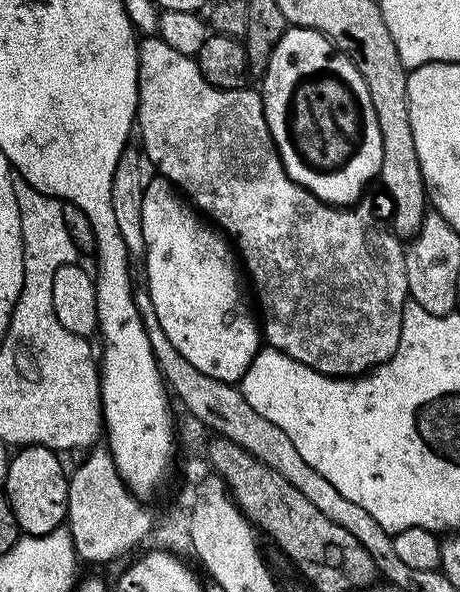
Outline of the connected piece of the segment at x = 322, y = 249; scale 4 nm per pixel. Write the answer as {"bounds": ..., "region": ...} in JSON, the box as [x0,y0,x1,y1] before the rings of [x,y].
{"bounds":[136,34,410,378],"region":[[[150,34],[138,46],[138,114],[136,117],[137,131],[142,131],[141,151],[145,159],[154,163],[154,172],[169,180],[175,189],[203,217],[209,218],[233,243],[236,245],[237,255],[244,265],[245,275],[254,283],[258,291],[258,304],[262,307],[260,312],[260,336],[269,347],[288,354],[288,358],[296,358],[304,366],[316,370],[325,376],[339,378],[353,378],[364,376],[374,371],[379,364],[387,364],[396,354],[400,346],[400,334],[402,333],[402,319],[404,318],[404,306],[408,303],[410,291],[408,290],[408,274],[406,273],[406,250],[403,241],[384,223],[381,224],[372,213],[362,206],[339,206],[325,204],[316,194],[312,194],[304,186],[300,186],[291,180],[284,170],[282,159],[278,153],[278,147],[274,145],[272,134],[268,130],[268,122],[264,114],[262,97],[250,86],[240,88],[217,88],[212,86],[204,78],[197,59],[193,56],[185,56],[172,50],[168,42],[164,42],[157,34]]]}

